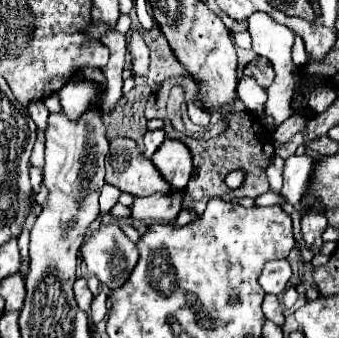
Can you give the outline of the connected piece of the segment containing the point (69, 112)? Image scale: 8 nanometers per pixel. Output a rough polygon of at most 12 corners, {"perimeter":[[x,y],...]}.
{"perimeter":[[116,30],[100,42],[110,50],[100,68],[106,86],[70,80],[58,92],[64,114],[112,114],[122,98],[126,36]]}

